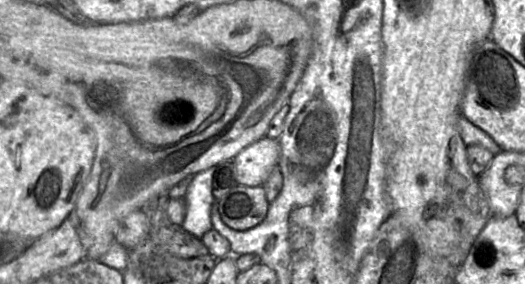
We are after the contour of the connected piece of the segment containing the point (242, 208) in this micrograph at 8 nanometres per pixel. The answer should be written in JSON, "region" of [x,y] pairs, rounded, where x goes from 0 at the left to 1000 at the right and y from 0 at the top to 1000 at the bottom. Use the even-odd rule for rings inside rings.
{"region":[[[451,648],[415,704],[415,739],[436,803],[469,813],[503,775],[512,718],[501,655]]]}

